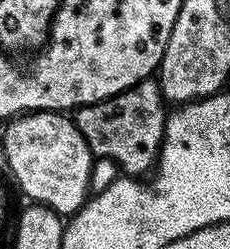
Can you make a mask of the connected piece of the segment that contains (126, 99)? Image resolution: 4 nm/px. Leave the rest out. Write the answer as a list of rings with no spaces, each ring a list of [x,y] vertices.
[[[151,77],[108,97],[104,101],[96,101],[92,105],[84,105],[73,112],[72,118],[76,129],[88,141],[88,149],[99,159],[110,159],[117,163],[127,174],[135,174],[139,165],[151,160],[154,154],[157,154],[162,144],[162,133],[166,128],[166,117],[168,114],[168,104],[162,98],[162,86],[158,84],[157,78]]]

